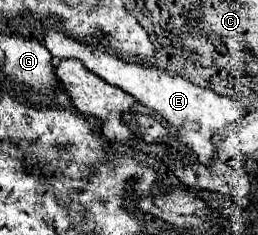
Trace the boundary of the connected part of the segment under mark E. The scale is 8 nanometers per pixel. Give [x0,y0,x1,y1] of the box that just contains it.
[44,29,242,165]

